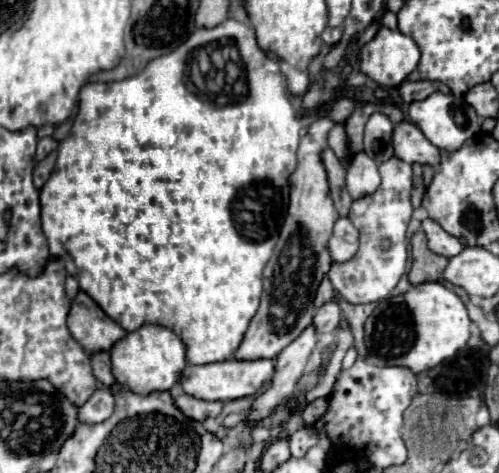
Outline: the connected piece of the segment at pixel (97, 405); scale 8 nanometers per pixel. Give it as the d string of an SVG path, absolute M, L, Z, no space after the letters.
M100 387L92 397L78 409L80 423L102 423L114 411L114 393L106 387Z

